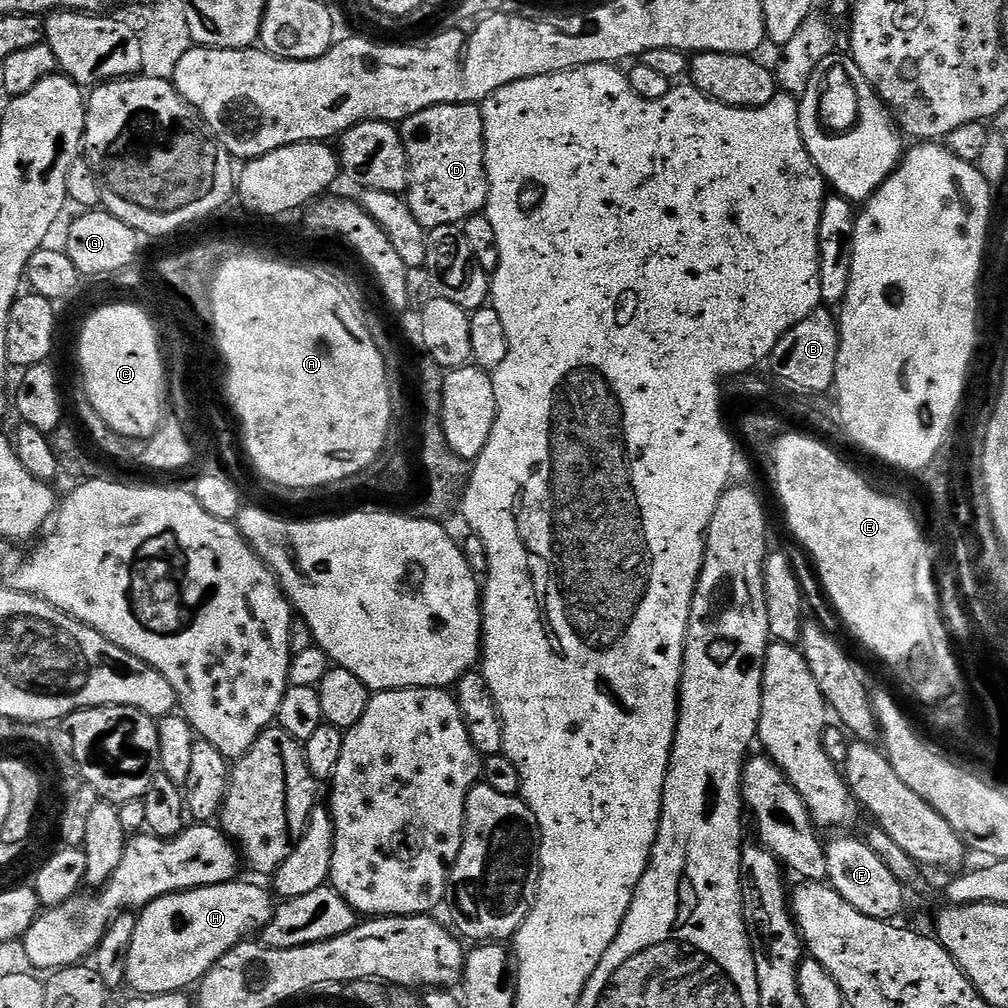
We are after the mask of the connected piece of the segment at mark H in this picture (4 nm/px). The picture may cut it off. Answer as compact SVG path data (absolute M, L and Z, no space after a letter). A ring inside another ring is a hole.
M239 879L231 880L228 884L219 884L218 886L206 886L205 888L192 888L188 892L175 892L169 896L158 898L154 902L150 902L144 909L136 916L136 929L134 930L134 942L130 942L130 954L126 962L126 984L127 987L133 988L133 993L141 996L153 996L154 994L166 994L167 992L183 992L199 985L200 981L204 979L204 975L210 971L217 962L220 961L225 954L234 947L234 945L241 943L245 939L244 936L248 931L259 933L270 922L272 913L274 911L274 896L271 891L268 892L264 888L259 888L256 884L240 884Z

